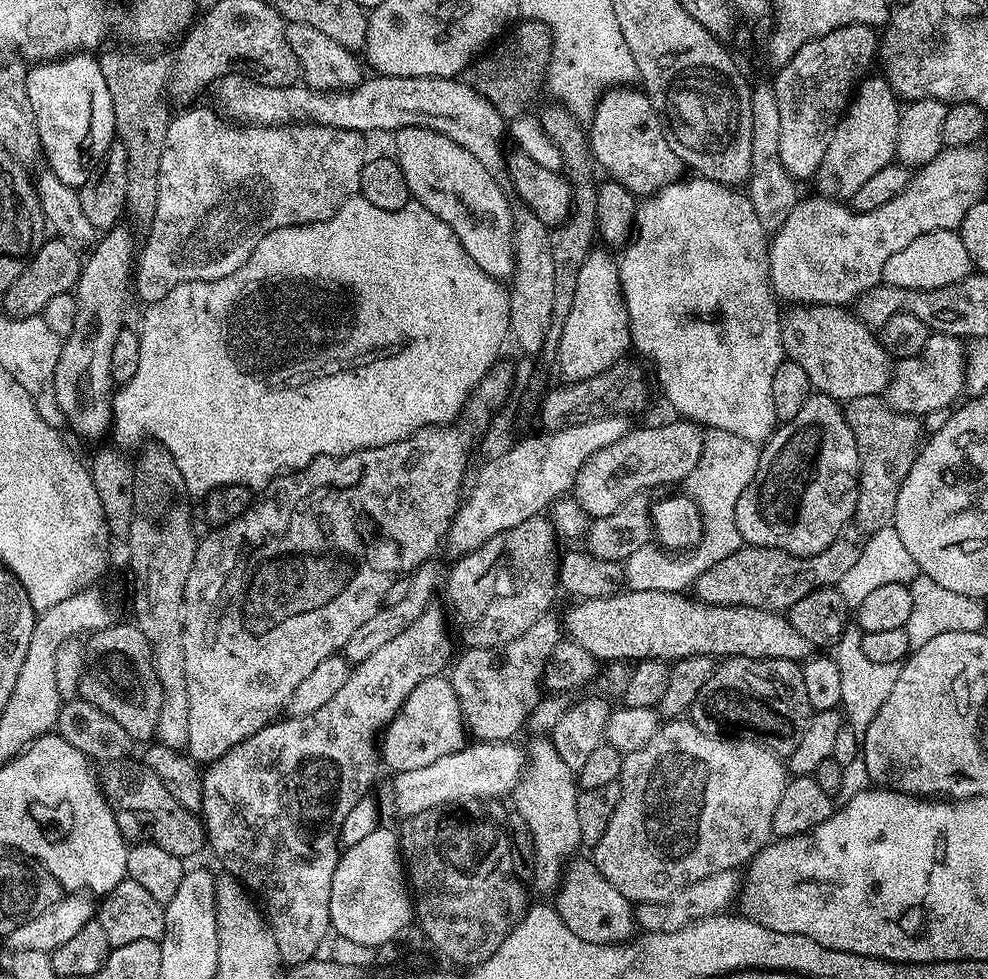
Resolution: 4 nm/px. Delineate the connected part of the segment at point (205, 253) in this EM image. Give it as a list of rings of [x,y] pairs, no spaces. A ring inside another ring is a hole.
[[[211,107],[208,108],[192,108],[189,112],[184,112],[181,116],[173,115],[171,120],[168,123],[168,129],[166,130],[166,142],[165,142],[165,150],[162,151],[162,160],[161,160],[161,170],[160,177],[157,180],[157,213],[154,214],[154,222],[152,226],[152,231],[149,233],[146,239],[146,245],[148,248],[140,248],[138,252],[138,263],[134,268],[134,292],[141,296],[144,299],[143,303],[145,305],[157,304],[159,300],[162,298],[166,298],[166,294],[170,294],[170,290],[174,290],[174,286],[178,286],[182,282],[194,282],[195,280],[221,280],[223,276],[229,276],[230,274],[234,274],[234,270],[236,268],[241,268],[243,264],[247,262],[247,260],[251,260],[252,252],[258,246],[258,242],[262,237],[266,234],[270,234],[274,230],[278,230],[279,228],[293,228],[295,224],[321,224],[322,221],[328,220],[332,217],[332,215],[338,211],[338,209],[346,203],[347,200],[351,200],[353,196],[357,195],[360,191],[360,175],[362,174],[362,170],[364,169],[364,162],[366,159],[366,153],[364,153],[364,140],[365,137],[361,135],[359,132],[347,132],[346,130],[342,130],[341,128],[324,128],[321,124],[309,124],[307,122],[301,122],[299,124],[289,124],[287,126],[277,126],[274,124],[265,124],[263,126],[237,126],[232,122],[225,122]],[[178,228],[182,228],[182,234],[186,232],[186,254],[182,254],[182,266],[180,266],[180,260],[178,260],[178,254],[176,254],[176,260],[172,262],[172,260],[168,260],[168,242],[172,242],[170,238],[168,238],[168,234],[174,234],[174,232],[180,232]],[[194,232],[200,232],[198,234],[198,240],[194,240],[194,244],[192,244],[192,234]]]

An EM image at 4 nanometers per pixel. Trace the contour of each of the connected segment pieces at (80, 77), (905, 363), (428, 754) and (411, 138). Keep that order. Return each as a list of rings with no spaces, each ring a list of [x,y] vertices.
[[[65,55],[47,62],[40,62],[36,68],[27,73],[28,97],[30,106],[34,110],[36,129],[40,135],[42,156],[48,159],[47,167],[52,170],[68,187],[79,190],[84,183],[101,167],[102,161],[108,154],[108,148],[114,142],[116,135],[115,112],[110,98],[110,91],[106,88],[106,81],[102,78],[102,70],[95,55],[72,56]]]
[[[929,335],[928,345],[917,356],[903,357],[893,367],[892,381],[886,389],[888,403],[899,412],[917,418],[934,410],[951,409],[961,399],[960,391],[966,388],[966,348],[960,344],[963,343],[958,336]]]
[[[441,674],[426,678],[410,691],[395,718],[388,721],[383,729],[382,739],[378,744],[378,756],[383,767],[385,764],[392,774],[422,770],[422,766],[430,766],[430,762],[438,762],[440,758],[463,750],[466,746],[464,736],[466,737],[466,729],[460,713],[460,703],[449,677]]]
[[[417,126],[395,133],[396,152],[411,199],[430,210],[454,230],[468,257],[488,276],[504,282],[516,270],[516,221],[508,196],[492,172],[456,140]]]

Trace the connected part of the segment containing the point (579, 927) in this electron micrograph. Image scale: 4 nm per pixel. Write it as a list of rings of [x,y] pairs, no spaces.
[[[575,859],[562,873],[560,887],[554,893],[554,907],[562,922],[578,938],[595,944],[622,944],[633,939],[632,931],[638,925],[634,915],[633,901],[628,900],[592,863],[591,859]]]

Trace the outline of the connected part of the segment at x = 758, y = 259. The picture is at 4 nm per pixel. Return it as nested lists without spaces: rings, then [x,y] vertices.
[[[681,178],[673,180],[671,184],[664,185],[659,192],[655,194],[648,194],[639,201],[636,209],[636,218],[634,221],[634,238],[629,239],[626,247],[623,249],[624,257],[619,257],[618,263],[620,266],[620,292],[624,295],[624,305],[628,311],[628,329],[632,332],[632,343],[633,349],[637,348],[641,352],[639,355],[643,357],[645,361],[653,360],[656,363],[656,376],[654,372],[654,380],[660,383],[660,388],[664,391],[666,399],[672,403],[673,413],[679,414],[681,417],[687,418],[701,426],[707,426],[709,429],[717,432],[729,432],[730,434],[738,434],[738,438],[746,438],[747,440],[755,440],[757,442],[763,442],[772,435],[774,429],[777,427],[778,421],[774,414],[774,370],[780,364],[781,360],[785,359],[784,354],[784,343],[780,337],[780,322],[782,319],[782,308],[778,303],[778,297],[772,290],[772,279],[768,273],[768,245],[770,243],[770,236],[762,223],[758,220],[758,216],[754,212],[754,206],[748,200],[747,195],[743,191],[737,190],[735,187],[727,184],[719,184],[713,180],[706,180],[703,178],[692,178],[696,180],[687,180],[687,178]]]

